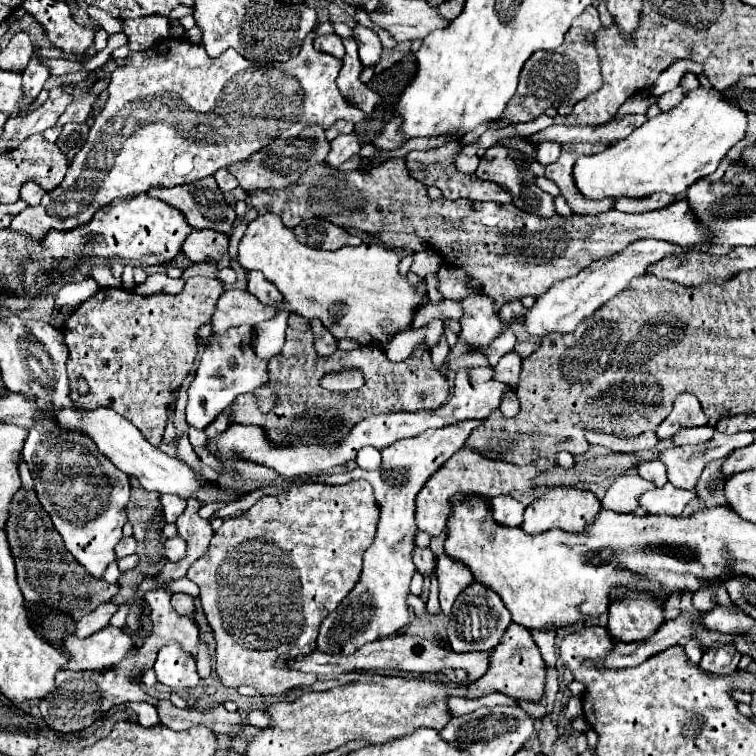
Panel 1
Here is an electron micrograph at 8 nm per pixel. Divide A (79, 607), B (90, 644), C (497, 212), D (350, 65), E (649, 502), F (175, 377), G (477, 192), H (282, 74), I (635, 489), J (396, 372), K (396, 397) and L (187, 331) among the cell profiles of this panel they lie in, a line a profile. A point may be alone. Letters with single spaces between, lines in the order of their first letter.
A
B
C
D
E
F L
G
H
I
J K

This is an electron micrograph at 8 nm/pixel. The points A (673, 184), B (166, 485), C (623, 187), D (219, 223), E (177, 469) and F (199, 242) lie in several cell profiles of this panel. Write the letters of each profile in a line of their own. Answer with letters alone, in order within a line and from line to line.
A C
B E
D
F

